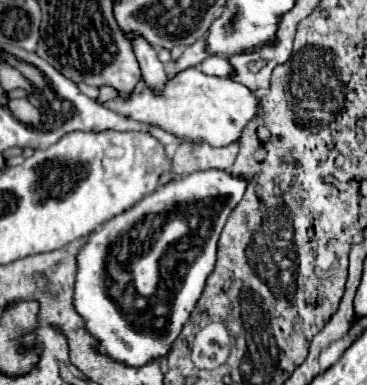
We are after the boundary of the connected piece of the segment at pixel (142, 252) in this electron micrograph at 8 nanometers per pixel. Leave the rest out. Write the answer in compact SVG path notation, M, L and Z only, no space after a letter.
M211 168L193 172L157 188L129 212L111 218L89 234L87 242L77 252L73 306L85 322L85 330L95 340L99 354L111 358L113 362L141 368L171 352L203 292L207 276L213 272L219 234L233 208L243 200L247 186L249 180L245 176L233 176L225 170Z

